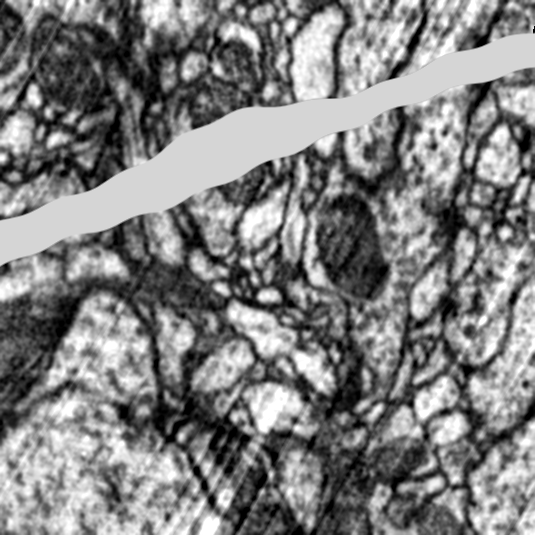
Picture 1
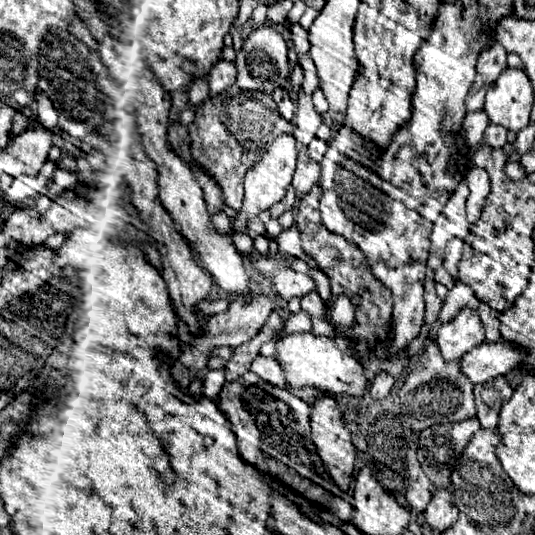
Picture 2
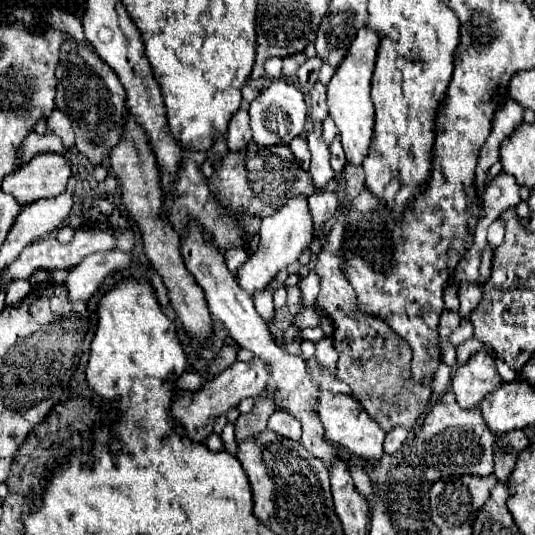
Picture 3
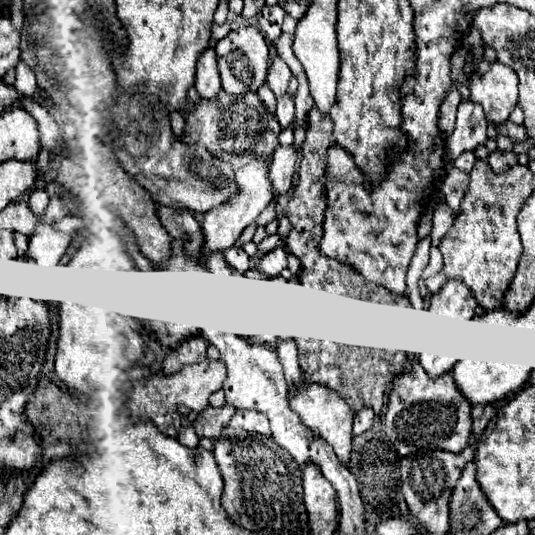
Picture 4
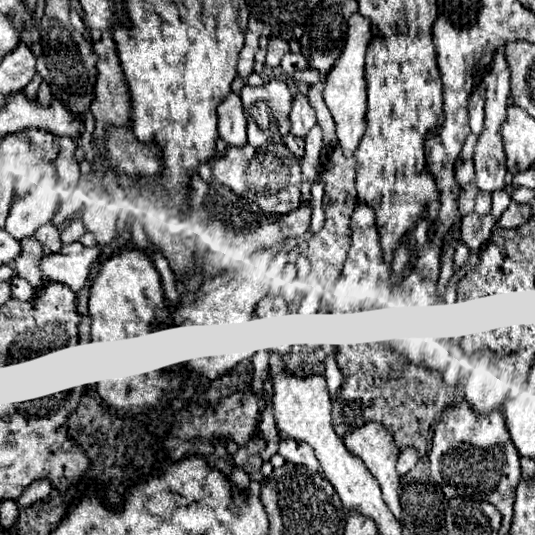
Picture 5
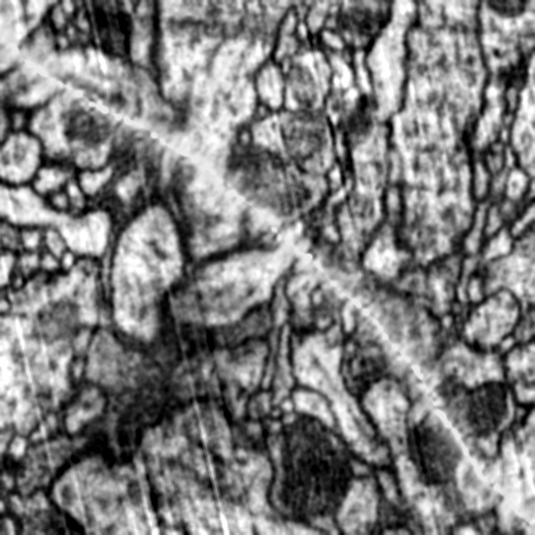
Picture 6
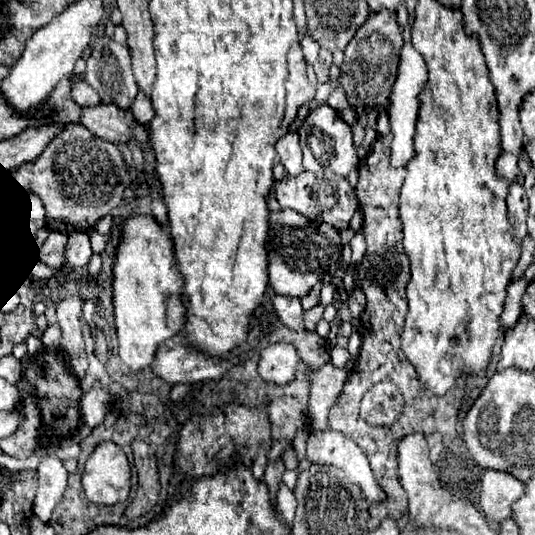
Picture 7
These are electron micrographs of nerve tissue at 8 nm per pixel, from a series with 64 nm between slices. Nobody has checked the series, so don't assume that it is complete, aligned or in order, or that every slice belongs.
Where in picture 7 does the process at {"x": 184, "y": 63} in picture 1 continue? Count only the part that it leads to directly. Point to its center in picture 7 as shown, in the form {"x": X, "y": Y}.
{"x": 289, "y": 149}

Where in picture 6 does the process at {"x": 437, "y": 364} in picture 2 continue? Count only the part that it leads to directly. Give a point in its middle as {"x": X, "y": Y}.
{"x": 467, "y": 394}

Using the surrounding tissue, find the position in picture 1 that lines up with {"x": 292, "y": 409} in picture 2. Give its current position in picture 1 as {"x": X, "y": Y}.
{"x": 264, "y": 462}

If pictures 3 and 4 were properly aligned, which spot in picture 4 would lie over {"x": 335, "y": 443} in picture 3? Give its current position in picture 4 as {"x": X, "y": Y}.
{"x": 302, "y": 430}

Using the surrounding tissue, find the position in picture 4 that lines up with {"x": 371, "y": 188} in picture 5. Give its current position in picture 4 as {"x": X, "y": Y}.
{"x": 349, "y": 144}

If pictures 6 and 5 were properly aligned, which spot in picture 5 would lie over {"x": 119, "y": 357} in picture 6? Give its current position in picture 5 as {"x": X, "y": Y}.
{"x": 106, "y": 420}

